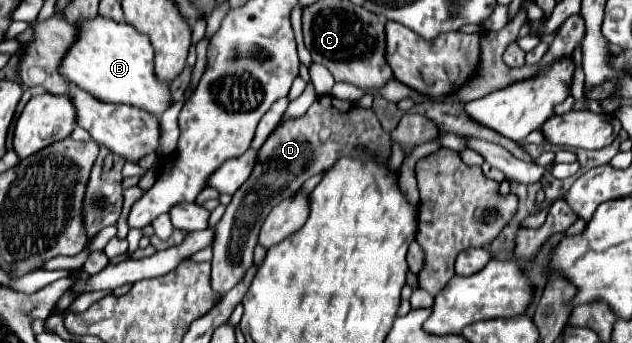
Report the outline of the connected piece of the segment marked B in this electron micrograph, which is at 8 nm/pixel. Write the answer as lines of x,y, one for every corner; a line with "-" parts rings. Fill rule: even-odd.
101,16
83,22
79,32
77,42
71,46
59,68
65,78
95,98
101,98
101,102
129,102
129,106
149,110
149,114
157,116
173,104
171,86
161,82
153,70
155,50
145,34
125,22
113,22

